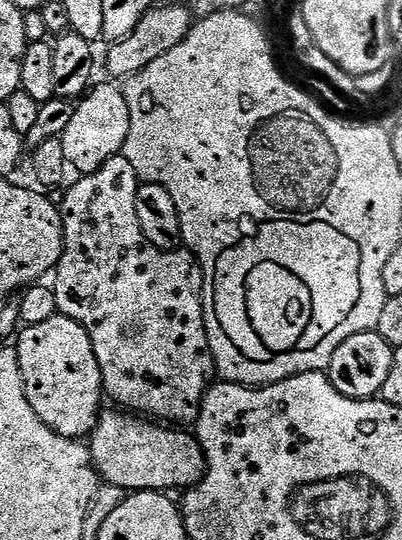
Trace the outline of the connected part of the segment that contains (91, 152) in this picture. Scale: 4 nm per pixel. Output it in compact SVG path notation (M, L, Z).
M94 83L89 91L76 101L71 122L59 137L65 163L72 171L74 168L77 174L99 170L113 156L124 153L127 134L131 130L131 110L127 110L124 91L116 83L108 83Z

